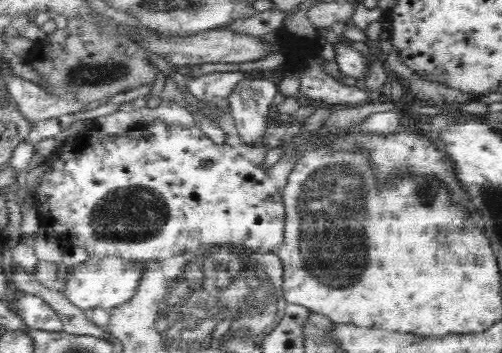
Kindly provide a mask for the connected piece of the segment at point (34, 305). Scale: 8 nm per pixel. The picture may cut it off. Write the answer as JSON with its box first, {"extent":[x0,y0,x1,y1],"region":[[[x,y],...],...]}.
{"extent":[16,293,62,331],"region":[[[25,293],[16,304],[17,313],[32,327],[57,331],[62,329],[56,311],[42,297]]]}

